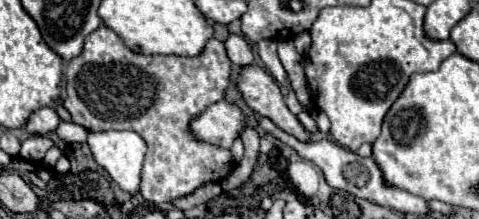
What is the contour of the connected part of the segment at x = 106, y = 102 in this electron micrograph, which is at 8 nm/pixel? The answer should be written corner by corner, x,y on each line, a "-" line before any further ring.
105,25
85,37
81,55
69,61
65,67
65,87
67,99
63,101
65,109
71,113
73,123
85,127
87,131
111,131
111,129
129,129
139,133
147,143
147,159
143,165
141,195
151,203
169,203
171,199
185,197
197,187
209,181
221,181
233,169
231,151
199,143
189,133
189,121
205,111
211,103
223,99
223,93
229,85
231,61
227,57
225,45
217,39
211,39
201,55
179,57
179,55
139,55
123,45
123,41

